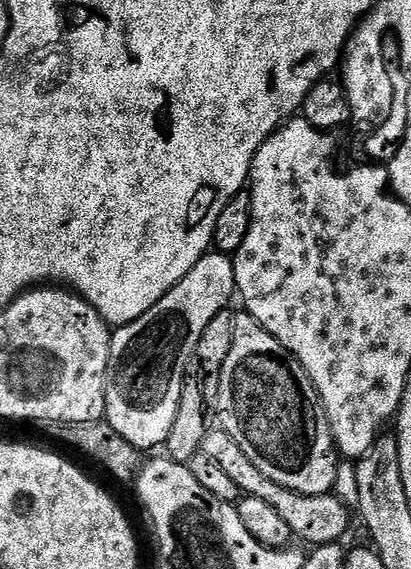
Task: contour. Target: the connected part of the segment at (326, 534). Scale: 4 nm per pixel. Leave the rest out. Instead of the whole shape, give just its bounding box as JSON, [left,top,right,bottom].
[202,428,350,548]

